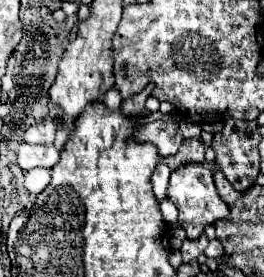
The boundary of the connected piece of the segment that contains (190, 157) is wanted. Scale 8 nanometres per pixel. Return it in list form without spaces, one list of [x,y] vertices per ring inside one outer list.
[[[186,139],[182,141],[180,145],[180,151],[172,157],[164,157],[162,159],[172,171],[182,167],[182,165],[188,165],[188,163],[202,163],[204,161],[204,145],[198,141],[198,139]]]

